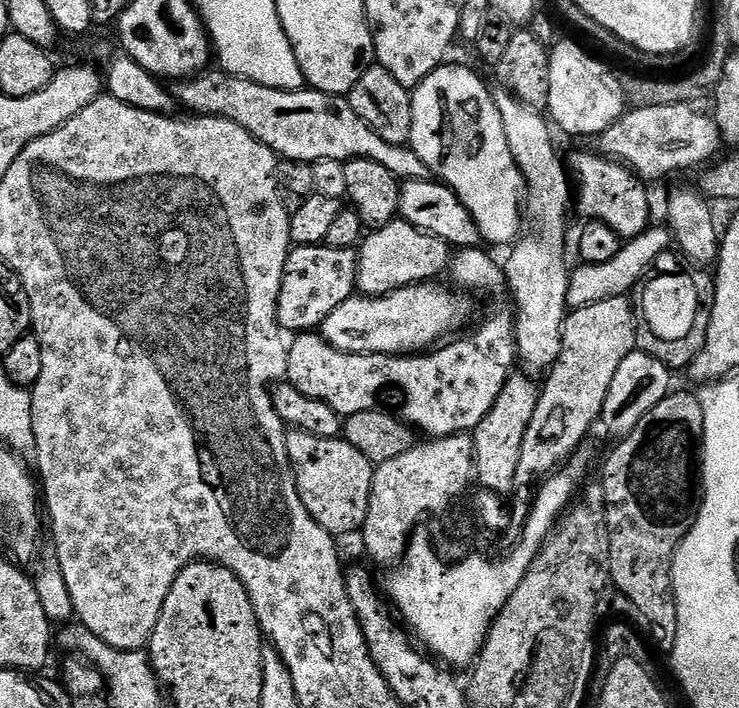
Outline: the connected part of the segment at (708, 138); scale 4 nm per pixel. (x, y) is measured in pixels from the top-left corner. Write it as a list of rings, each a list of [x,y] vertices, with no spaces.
[[[690,104],[633,107],[625,111],[624,117],[614,122],[614,126],[601,133],[599,151],[627,164],[645,182],[660,180],[679,168],[699,169],[717,155],[715,152],[722,148],[722,141],[715,119],[711,115],[703,116],[698,109]]]

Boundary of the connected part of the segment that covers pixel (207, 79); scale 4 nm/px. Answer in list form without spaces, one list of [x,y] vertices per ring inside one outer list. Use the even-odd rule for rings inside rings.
[[[205,70],[199,76],[179,81],[174,88],[177,105],[184,107],[185,104],[187,111],[197,116],[217,116],[238,122],[242,130],[285,160],[316,166],[319,160],[368,159],[390,170],[400,182],[429,179],[426,162],[422,162],[410,146],[386,142],[386,138],[374,134],[374,130],[354,114],[354,106],[343,96],[315,92],[307,86],[293,92],[278,90],[223,70],[212,71]]]

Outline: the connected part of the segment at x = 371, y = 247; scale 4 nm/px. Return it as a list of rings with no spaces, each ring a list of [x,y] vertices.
[[[395,218],[388,224],[371,229],[359,245],[356,286],[366,296],[389,296],[394,290],[402,290],[411,284],[427,284],[435,281],[443,272],[445,275],[449,271],[453,259],[454,249],[451,244],[447,244],[434,234],[418,230],[402,218]]]

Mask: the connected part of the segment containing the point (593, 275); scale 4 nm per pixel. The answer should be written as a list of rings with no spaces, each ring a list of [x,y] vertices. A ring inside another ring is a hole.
[[[650,226],[641,236],[621,243],[618,255],[610,258],[610,262],[581,263],[580,268],[573,267],[568,277],[569,309],[594,306],[594,302],[602,302],[606,298],[615,296],[628,296],[631,288],[635,289],[643,281],[646,273],[655,265],[656,259],[663,252],[669,251],[673,244],[674,239],[667,227]]]

